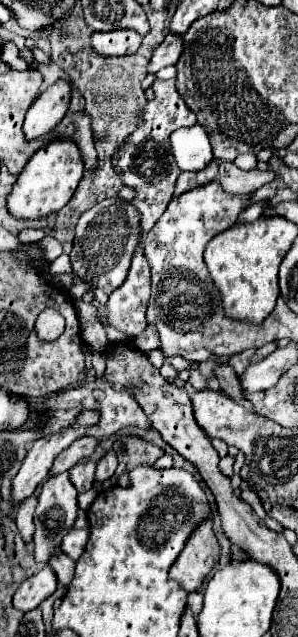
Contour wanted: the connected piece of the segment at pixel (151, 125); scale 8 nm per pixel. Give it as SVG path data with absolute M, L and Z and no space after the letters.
M155 79L153 91L155 91L155 97L147 103L143 121L137 125L137 129L131 133L129 141L125 145L121 145L113 157L115 167L121 175L121 179L125 181L125 185L137 189L133 203L143 213L141 227L145 233L151 231L151 227L157 223L157 219L161 217L161 213L165 211L169 201L173 199L175 181L181 173L181 169L175 165L173 155L169 151L169 135L171 135L171 131L175 131L179 127L189 127L191 125L189 121L195 119L193 111L189 111L189 107L177 93L175 79L167 79L167 81Z

